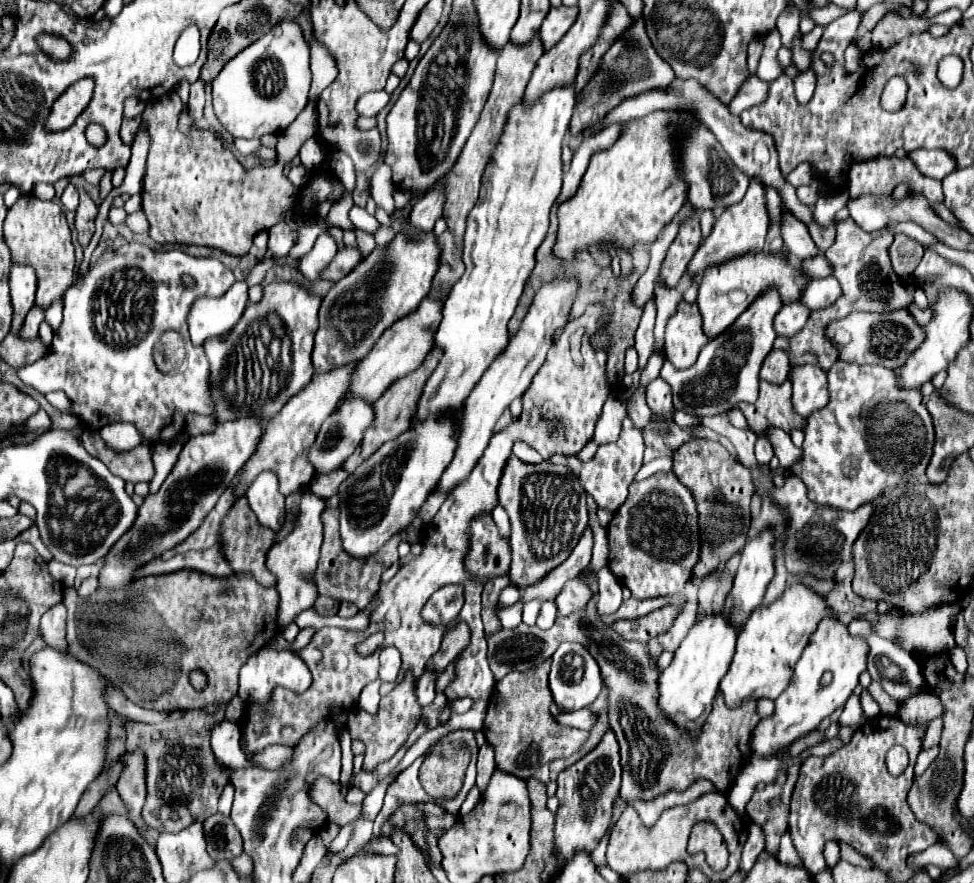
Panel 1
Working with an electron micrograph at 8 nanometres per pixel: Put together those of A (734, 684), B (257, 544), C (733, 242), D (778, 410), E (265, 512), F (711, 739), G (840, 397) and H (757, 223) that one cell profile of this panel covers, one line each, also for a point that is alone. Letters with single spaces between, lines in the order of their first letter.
A
B
C H
D
E
F
G

